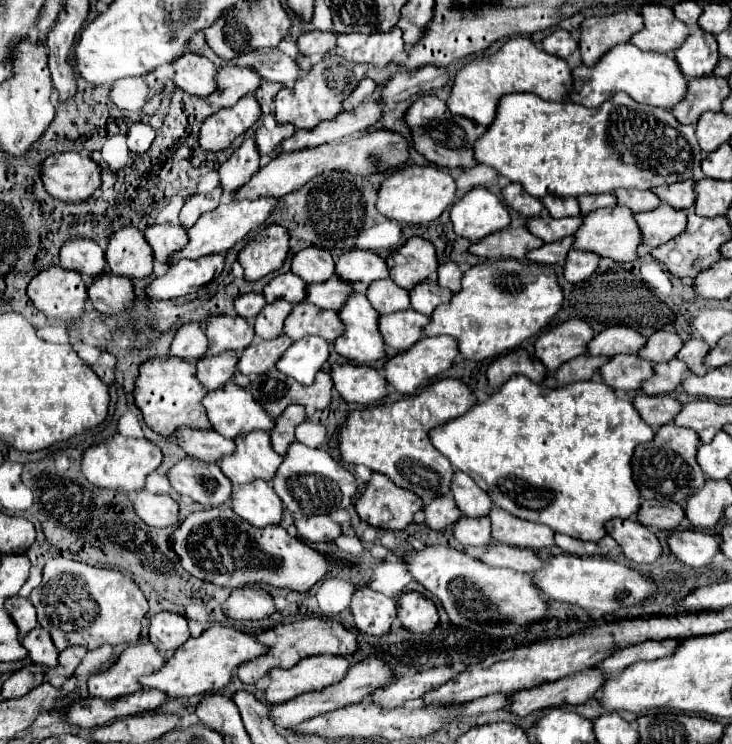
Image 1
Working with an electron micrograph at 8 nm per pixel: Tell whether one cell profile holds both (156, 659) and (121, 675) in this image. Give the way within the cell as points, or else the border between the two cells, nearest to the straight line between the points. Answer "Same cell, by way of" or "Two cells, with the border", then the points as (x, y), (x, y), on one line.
Same cell, by way of (121, 666)

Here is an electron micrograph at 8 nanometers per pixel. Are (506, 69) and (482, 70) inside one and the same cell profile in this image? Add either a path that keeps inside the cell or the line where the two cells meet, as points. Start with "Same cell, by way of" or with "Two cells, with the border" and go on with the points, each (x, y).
Same cell, by way of (489, 66)

